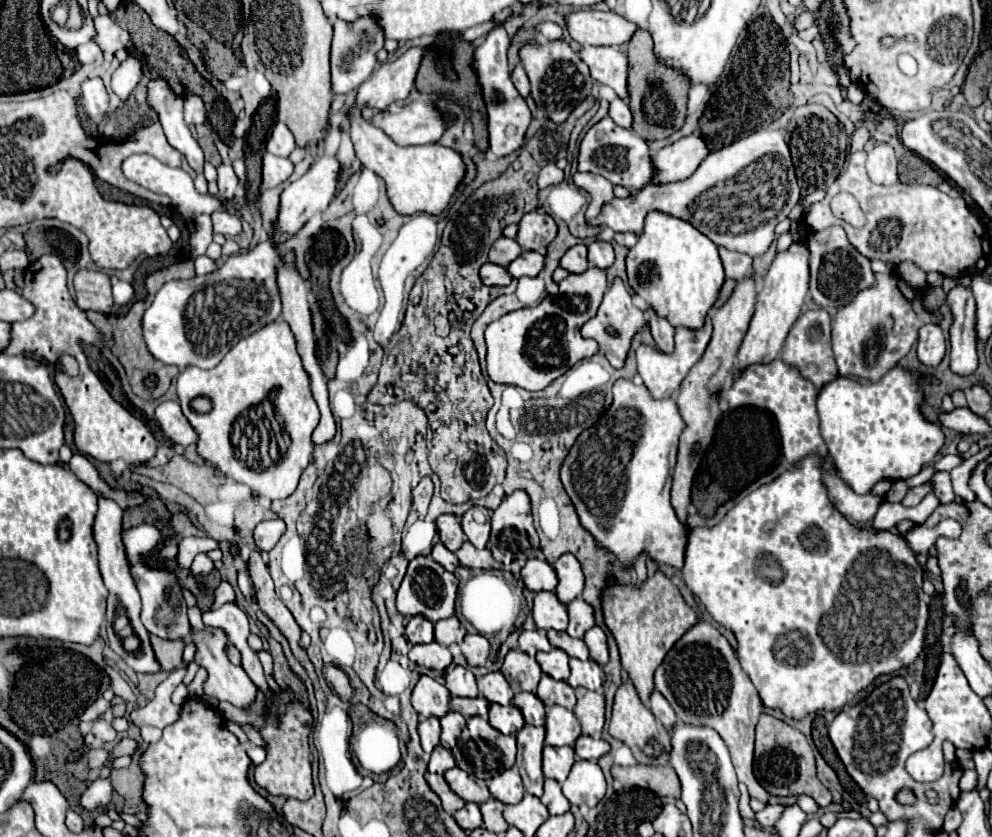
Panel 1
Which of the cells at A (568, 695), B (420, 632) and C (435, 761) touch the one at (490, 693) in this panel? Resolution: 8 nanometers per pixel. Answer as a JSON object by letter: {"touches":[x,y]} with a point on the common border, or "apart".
{"A":"apart","B":"apart","C":"apart"}

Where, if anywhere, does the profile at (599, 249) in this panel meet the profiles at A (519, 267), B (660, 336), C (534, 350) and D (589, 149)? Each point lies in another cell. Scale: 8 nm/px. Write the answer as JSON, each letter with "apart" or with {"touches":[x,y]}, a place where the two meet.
{"A":"apart","B":"apart","C":{"touches":[598,268]},"D":"apart"}

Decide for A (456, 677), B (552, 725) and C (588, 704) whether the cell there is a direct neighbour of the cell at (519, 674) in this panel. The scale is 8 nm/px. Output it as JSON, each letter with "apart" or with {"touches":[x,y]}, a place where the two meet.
{"A":"apart","B":"apart","C":"apart"}

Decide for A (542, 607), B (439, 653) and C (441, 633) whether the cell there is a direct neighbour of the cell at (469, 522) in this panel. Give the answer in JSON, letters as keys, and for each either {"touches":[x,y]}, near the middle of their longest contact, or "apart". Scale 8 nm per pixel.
{"A":"apart","B":"apart","C":"apart"}

